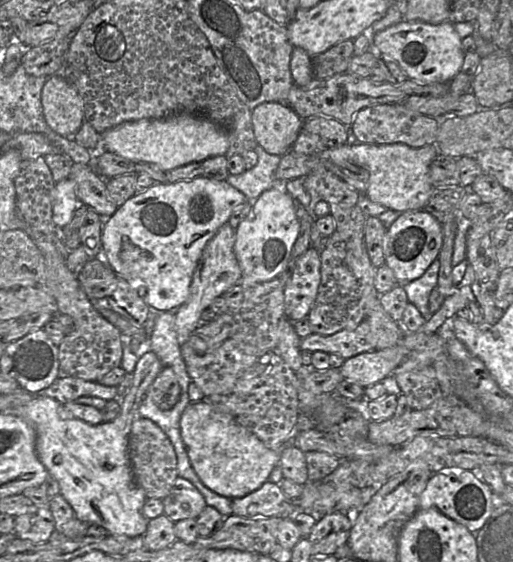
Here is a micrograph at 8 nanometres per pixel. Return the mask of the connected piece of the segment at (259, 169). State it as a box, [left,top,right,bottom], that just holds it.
[226,144,286,201]

